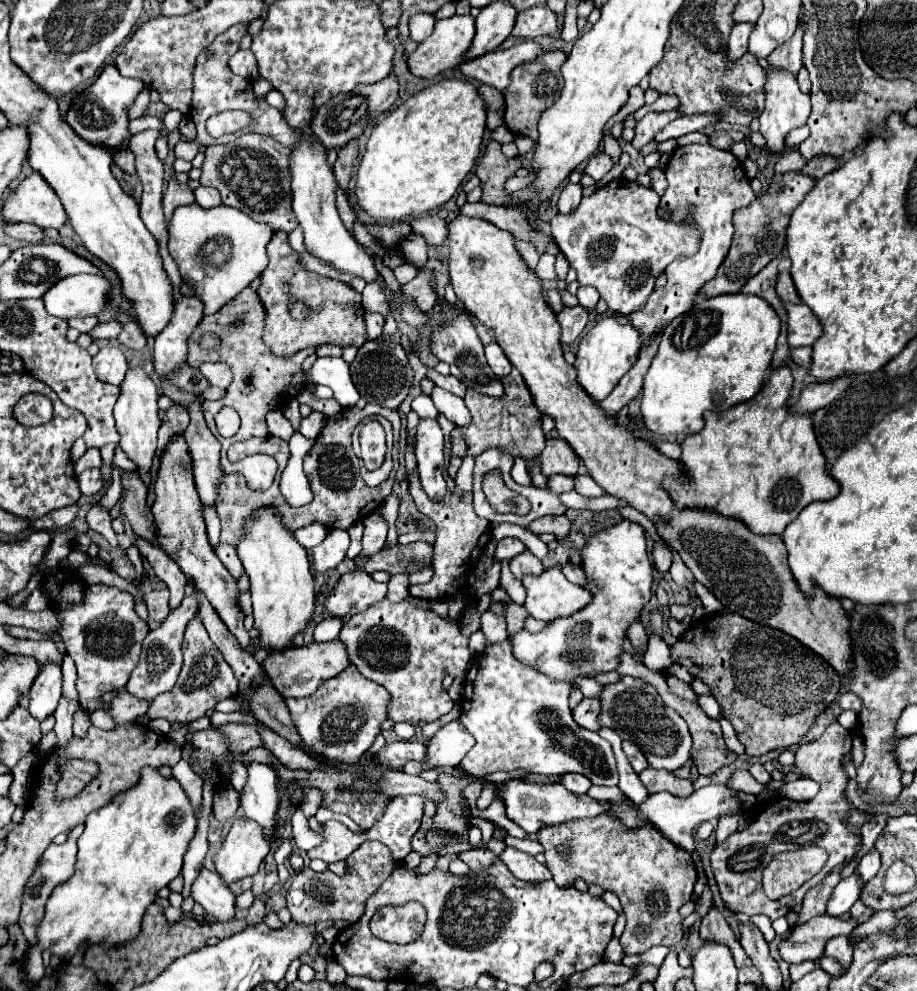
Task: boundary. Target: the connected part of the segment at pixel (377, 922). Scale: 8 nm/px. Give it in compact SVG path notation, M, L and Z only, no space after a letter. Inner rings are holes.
M410 901L400 906L386 906L374 914L370 927L375 927L375 936L392 943L410 943L414 941L424 927L424 907ZM386 927L386 931L382 931Z

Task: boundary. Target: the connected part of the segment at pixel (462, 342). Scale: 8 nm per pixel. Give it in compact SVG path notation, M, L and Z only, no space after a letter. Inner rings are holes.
M442 299L438 303L448 311L448 325L444 325L442 329L436 329L432 333L432 345L430 345L432 353L440 361L446 361L450 365L450 373L454 377L458 377L466 387L470 387L478 393L490 395L494 399L500 399L504 395L504 385L496 375L492 375L492 369L488 369L488 363L484 361L484 347L474 331L474 325L470 323L470 319L464 313L458 313L456 307L444 303Z

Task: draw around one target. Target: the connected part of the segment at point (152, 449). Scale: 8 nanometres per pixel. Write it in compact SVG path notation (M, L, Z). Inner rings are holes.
M130 369L120 385L120 397L114 407L114 419L116 429L120 433L120 449L126 453L130 461L136 463L138 473L150 473L152 461L156 455L156 443L158 443L158 387L152 383L152 379L142 369Z

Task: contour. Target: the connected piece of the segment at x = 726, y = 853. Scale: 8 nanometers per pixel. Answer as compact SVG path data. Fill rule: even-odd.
M830 723L820 739L804 743L796 749L796 767L810 779L820 783L820 791L812 801L804 805L788 805L778 807L778 799L770 799L766 809L754 817L748 829L740 833L732 833L724 843L716 845L710 855L712 871L720 889L720 895L730 911L740 915L758 915L764 913L774 919L774 901L768 899L762 891L760 879L764 867L772 861L774 855L784 851L796 851L802 847L818 845L828 851L828 861L822 873L816 875L816 883L820 883L834 867L848 865L854 855L862 849L862 835L860 829L874 817L862 813L860 809L852 807L846 795L848 775L844 769L844 757L852 751L852 735L840 723ZM800 821L814 821L814 823L800 823ZM858 831L858 833L854 833Z

